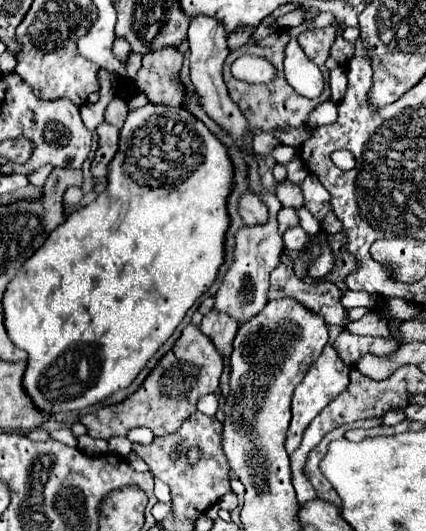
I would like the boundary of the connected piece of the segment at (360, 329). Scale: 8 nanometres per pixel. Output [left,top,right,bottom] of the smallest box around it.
[345,311,389,339]

